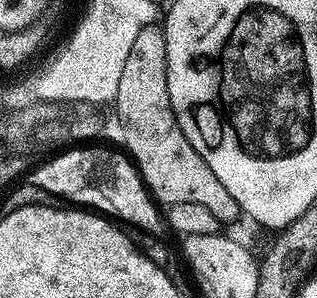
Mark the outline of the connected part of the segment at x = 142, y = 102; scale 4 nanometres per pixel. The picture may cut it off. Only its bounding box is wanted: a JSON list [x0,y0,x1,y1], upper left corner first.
[114,23,240,226]

